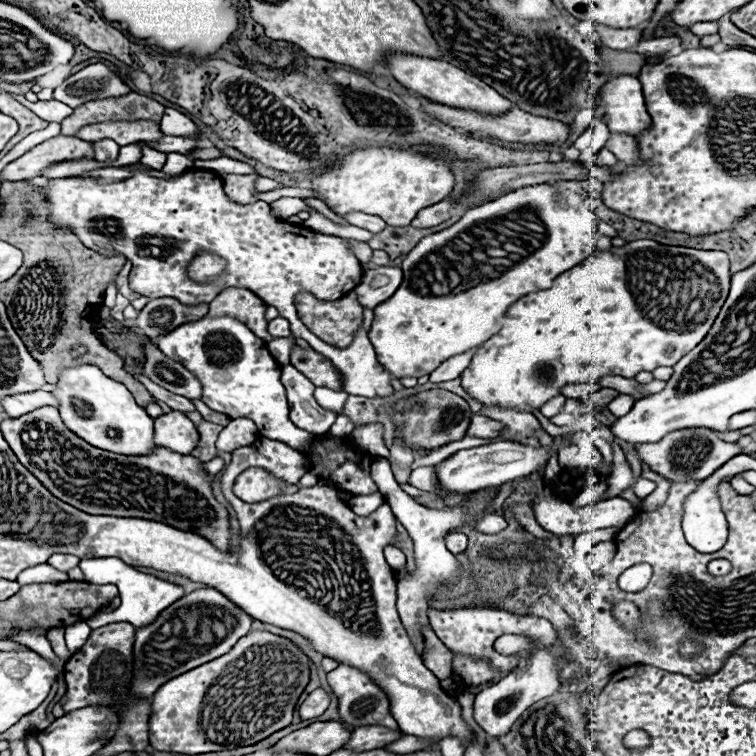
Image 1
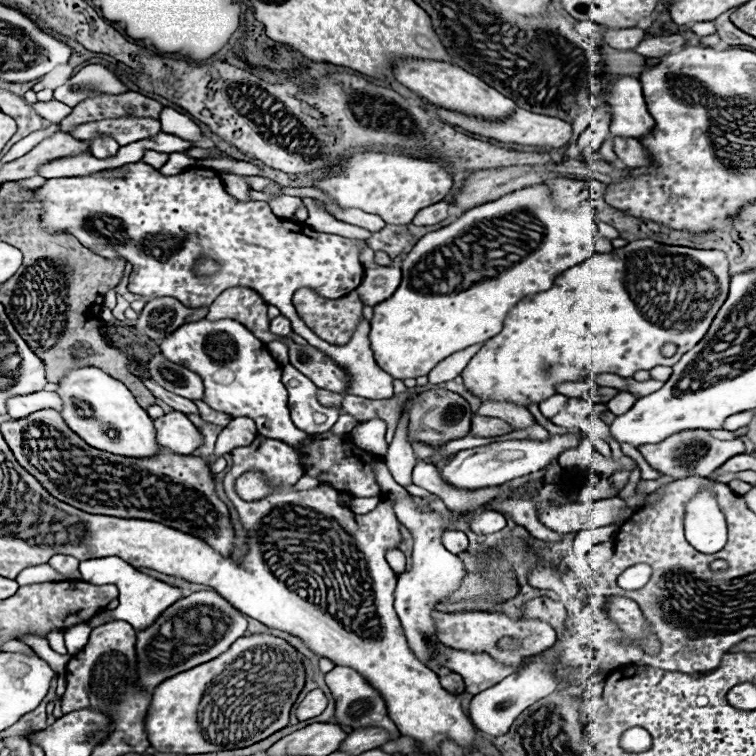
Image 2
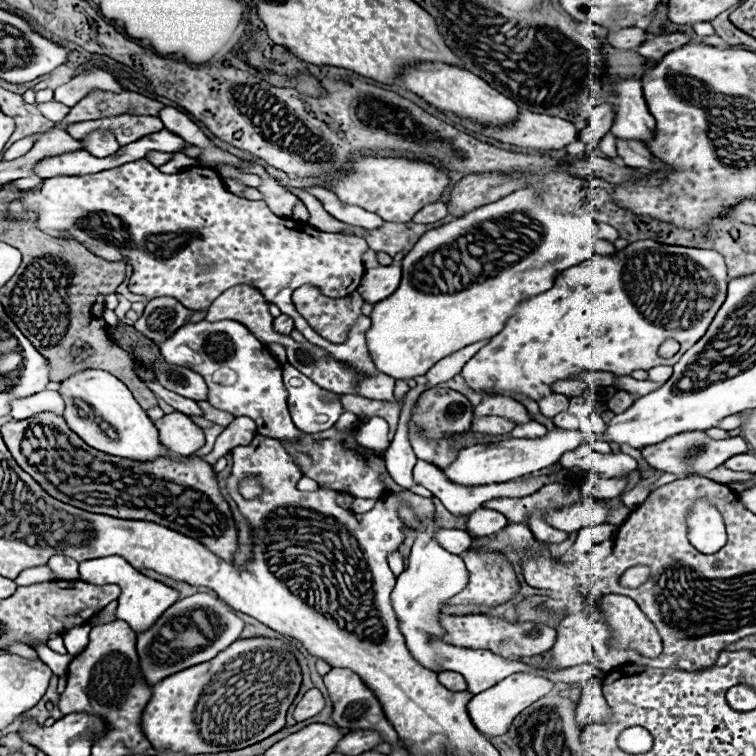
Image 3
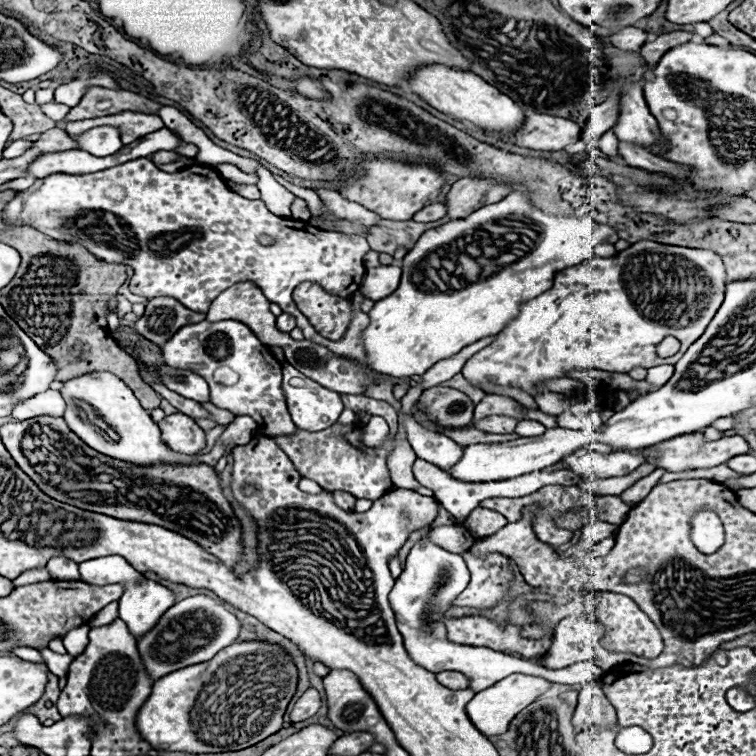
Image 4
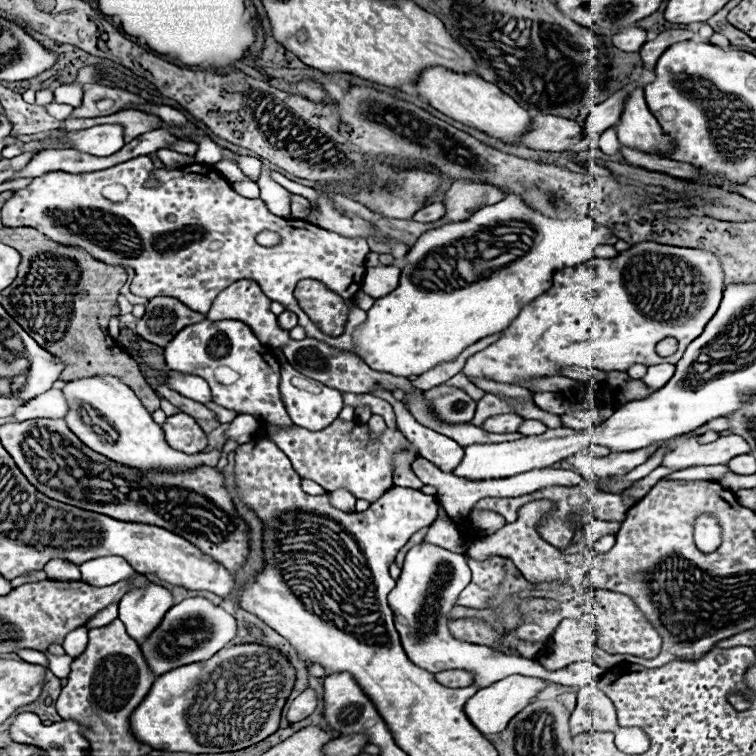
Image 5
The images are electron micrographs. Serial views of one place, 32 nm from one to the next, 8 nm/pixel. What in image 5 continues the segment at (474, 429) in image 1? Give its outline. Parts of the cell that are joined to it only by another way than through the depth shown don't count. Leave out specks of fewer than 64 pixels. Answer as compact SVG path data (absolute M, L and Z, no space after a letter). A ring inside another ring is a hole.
M500 414L500 416L492 416L490 420L486 420L482 428L496 432L496 434L508 434L508 432L518 432L522 422L524 418L518 414Z

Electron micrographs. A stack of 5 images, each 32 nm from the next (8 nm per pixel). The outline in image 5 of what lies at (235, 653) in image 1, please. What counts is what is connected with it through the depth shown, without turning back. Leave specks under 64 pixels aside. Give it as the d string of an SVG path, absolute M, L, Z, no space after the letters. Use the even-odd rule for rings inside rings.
M236 644L218 650L210 660L186 664L158 676L138 708L130 716L134 738L154 750L188 752L188 754L222 754L236 752L264 740L278 730L282 708L294 688L294 670L290 662L272 648L258 644Z

